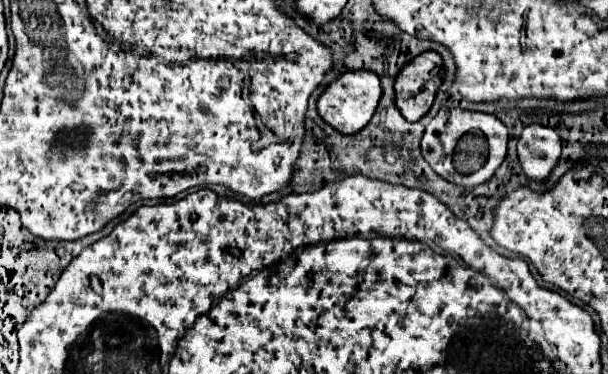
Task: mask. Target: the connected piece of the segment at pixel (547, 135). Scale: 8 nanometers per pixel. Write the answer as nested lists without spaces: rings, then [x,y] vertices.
[[[528,123],[518,139],[518,159],[530,179],[542,181],[548,177],[560,159],[562,141],[556,129],[542,123]]]

